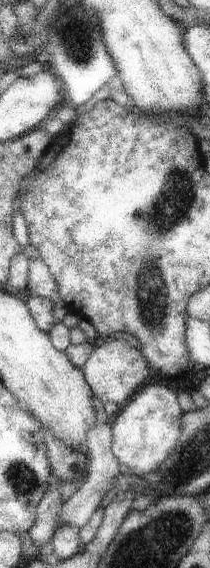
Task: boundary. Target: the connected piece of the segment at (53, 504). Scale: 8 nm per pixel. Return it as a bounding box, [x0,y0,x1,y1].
[27,479,64,551]

